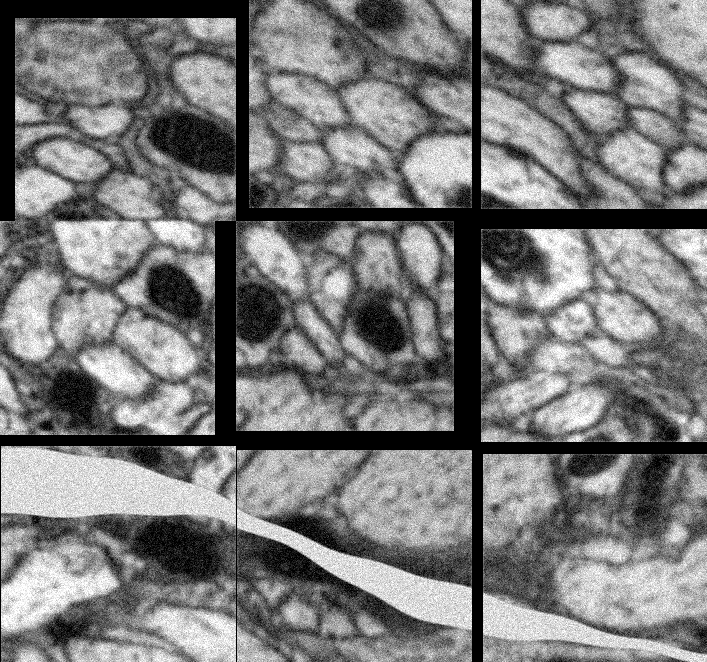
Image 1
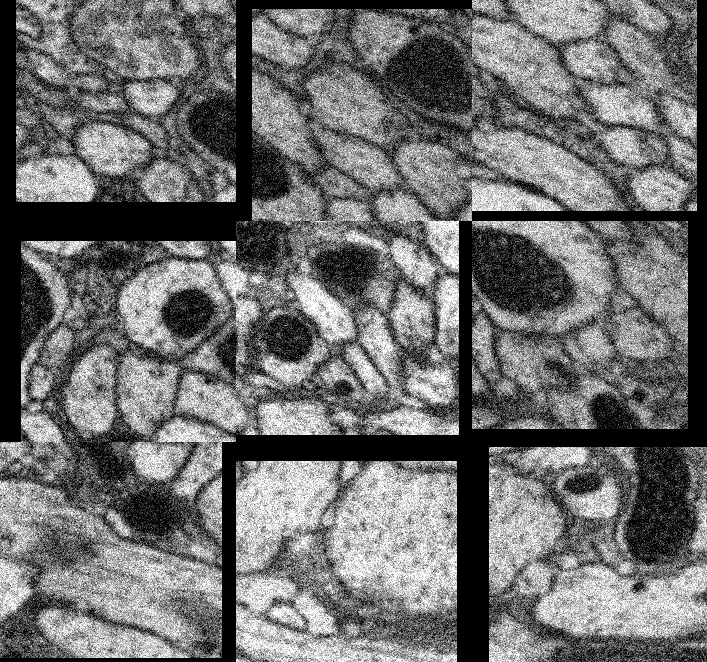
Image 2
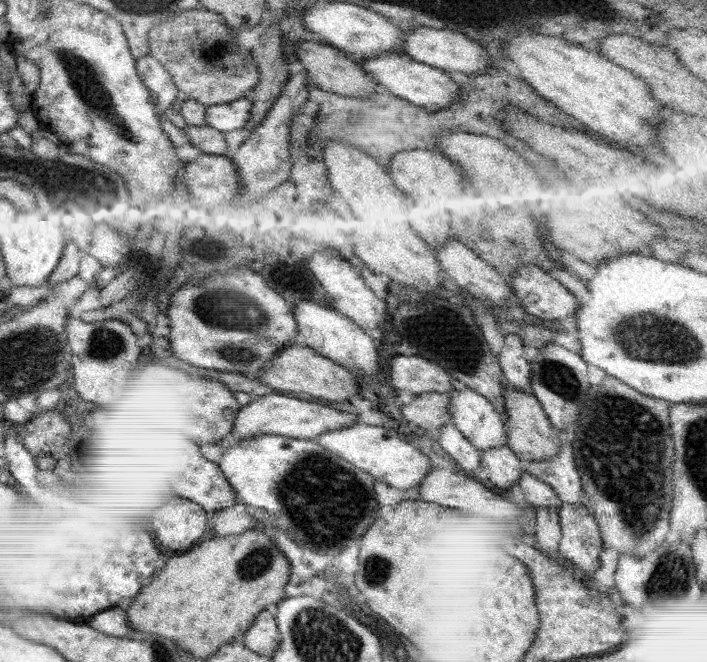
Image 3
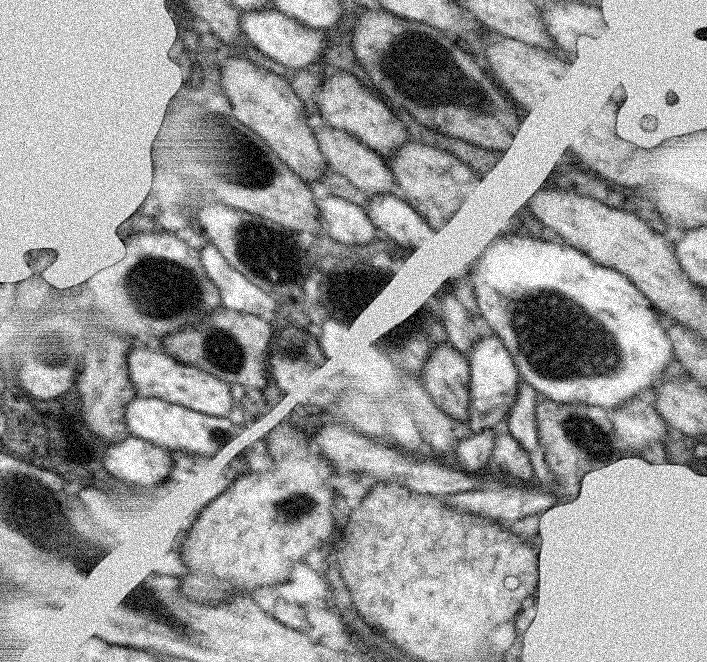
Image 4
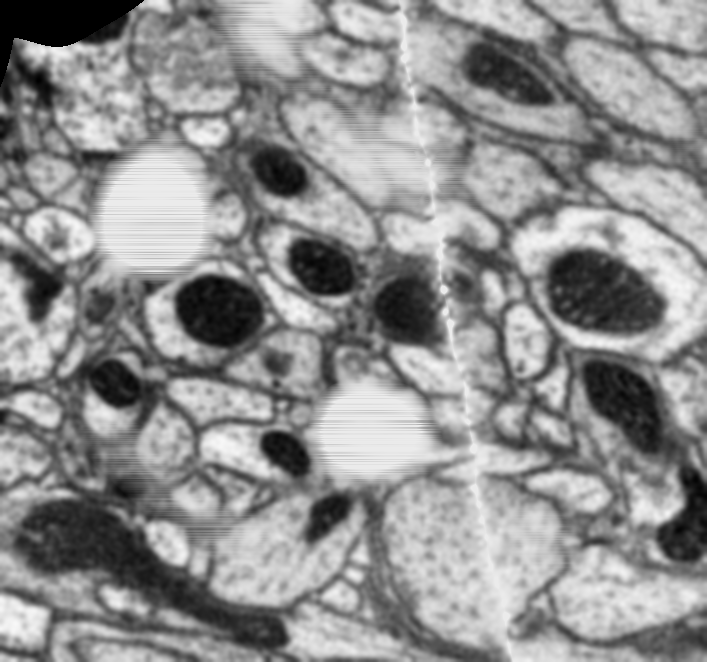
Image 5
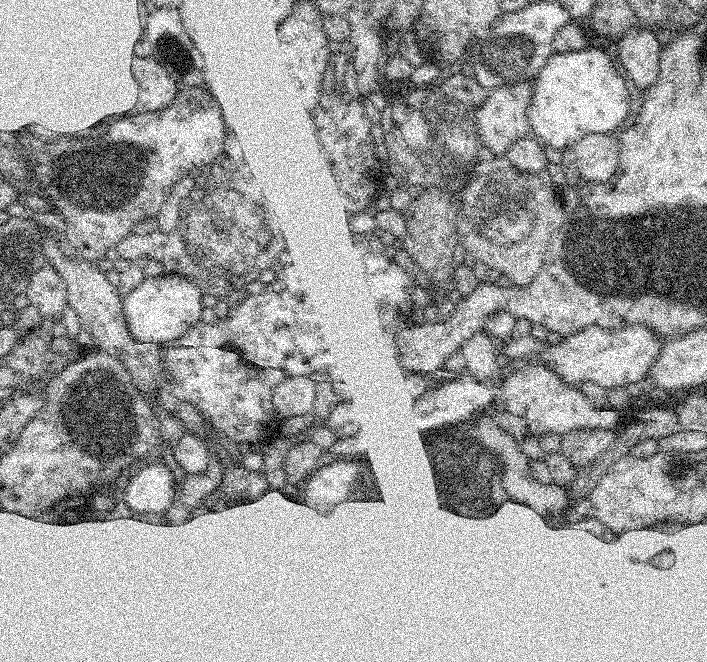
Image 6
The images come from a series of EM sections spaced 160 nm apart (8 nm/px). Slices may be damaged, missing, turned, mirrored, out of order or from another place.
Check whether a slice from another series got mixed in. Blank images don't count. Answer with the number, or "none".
6

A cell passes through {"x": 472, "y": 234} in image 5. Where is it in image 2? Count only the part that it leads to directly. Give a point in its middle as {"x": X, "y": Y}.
{"x": 403, "y": 213}

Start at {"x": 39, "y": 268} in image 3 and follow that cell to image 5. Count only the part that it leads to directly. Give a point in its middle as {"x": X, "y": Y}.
{"x": 62, "y": 237}

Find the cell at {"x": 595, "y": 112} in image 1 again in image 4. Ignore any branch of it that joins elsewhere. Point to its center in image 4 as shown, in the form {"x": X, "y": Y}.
{"x": 683, "y": 209}

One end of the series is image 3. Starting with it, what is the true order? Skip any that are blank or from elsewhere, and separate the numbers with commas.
3, 5, 4, 2, 1

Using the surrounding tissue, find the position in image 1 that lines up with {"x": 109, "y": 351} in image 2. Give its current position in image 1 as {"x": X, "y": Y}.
{"x": 48, "y": 287}

